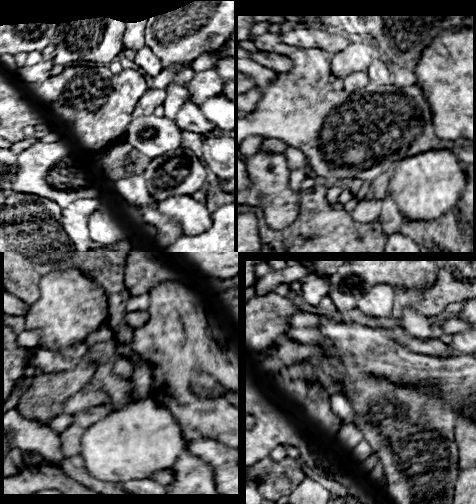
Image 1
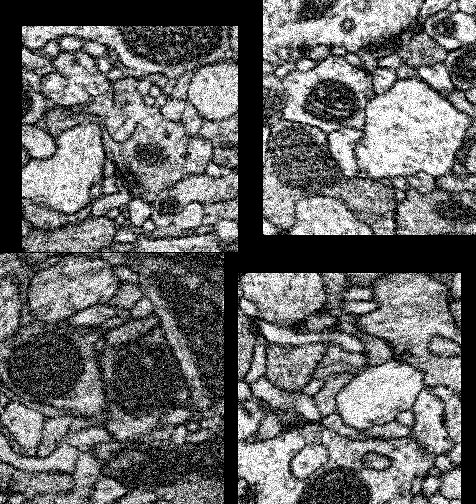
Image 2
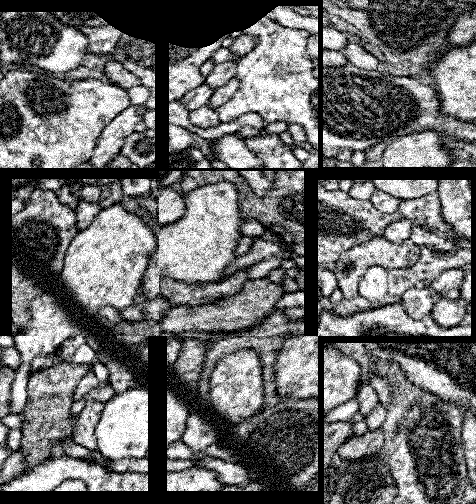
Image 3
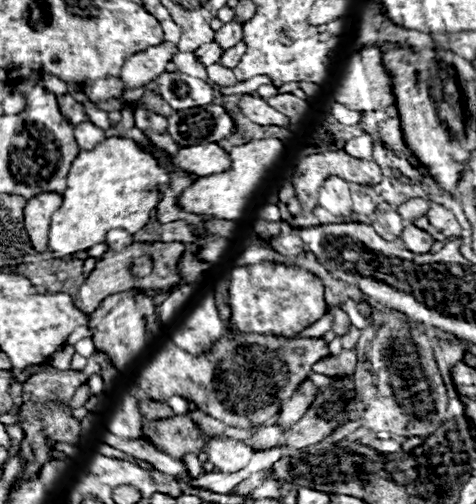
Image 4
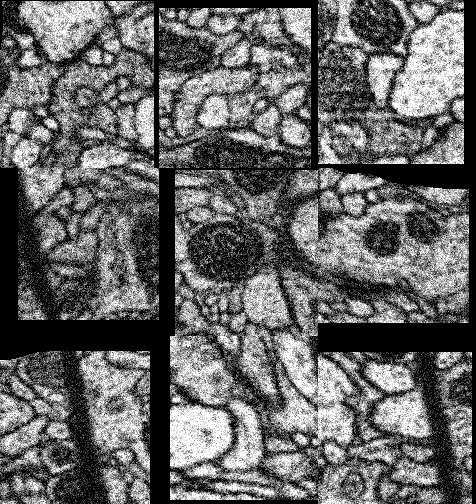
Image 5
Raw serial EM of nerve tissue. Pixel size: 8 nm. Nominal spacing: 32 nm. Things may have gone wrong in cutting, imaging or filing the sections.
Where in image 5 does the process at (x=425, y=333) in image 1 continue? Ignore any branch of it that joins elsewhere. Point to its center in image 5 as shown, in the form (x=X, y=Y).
(x=266, y=122)

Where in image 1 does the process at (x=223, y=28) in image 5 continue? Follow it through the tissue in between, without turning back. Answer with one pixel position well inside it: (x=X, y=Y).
(x=390, y=217)

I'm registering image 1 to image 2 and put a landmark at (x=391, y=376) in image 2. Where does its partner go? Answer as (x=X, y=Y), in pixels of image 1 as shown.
(x=147, y=422)

